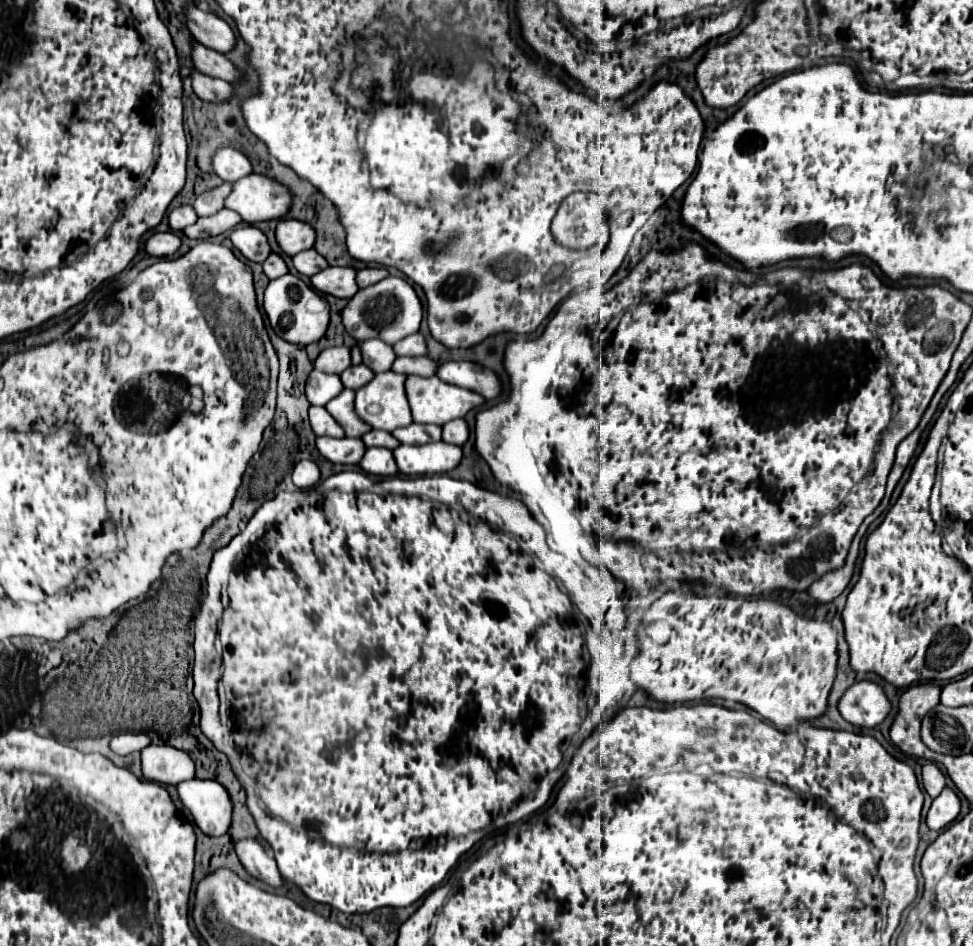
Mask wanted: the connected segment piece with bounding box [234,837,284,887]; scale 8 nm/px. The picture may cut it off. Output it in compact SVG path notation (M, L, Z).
M240 839L236 845L236 855L240 859L240 863L244 865L244 869L254 875L256 879L262 879L264 883L272 885L272 887L280 887L282 885L282 875L276 867L276 861L272 857L266 855L264 847L260 845L258 839Z

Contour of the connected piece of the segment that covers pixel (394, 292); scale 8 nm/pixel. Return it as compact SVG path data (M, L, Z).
M388 275L386 279L378 281L376 285L360 289L344 307L342 321L346 327L346 333L352 335L356 341L378 337L386 341L388 345L394 345L396 341L408 337L410 333L416 333L420 329L422 321L422 305L414 291L414 287L402 279Z

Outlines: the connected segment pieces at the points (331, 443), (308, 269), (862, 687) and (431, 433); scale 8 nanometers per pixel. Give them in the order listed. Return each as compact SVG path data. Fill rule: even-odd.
M316 437L316 447L328 461L342 465L356 465L366 451L362 439L350 439L350 437L342 437L342 439Z
M314 249L300 251L300 255L292 255L292 263L298 273L308 275L308 277L312 277L316 271L328 267L326 259L322 259L322 255L318 255Z
M858 681L840 697L838 711L852 725L876 727L890 713L890 701L878 683Z
M410 423L406 427L394 429L392 435L406 445L424 445L424 443L432 443L432 441L440 441L440 433L442 427L438 425L422 425L422 423Z

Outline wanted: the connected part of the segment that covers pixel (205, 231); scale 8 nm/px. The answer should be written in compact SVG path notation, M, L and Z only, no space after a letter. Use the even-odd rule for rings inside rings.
M222 209L210 217L198 217L194 225L184 229L184 235L190 239L208 239L234 229L238 223L242 223L242 217L238 213L230 209Z

